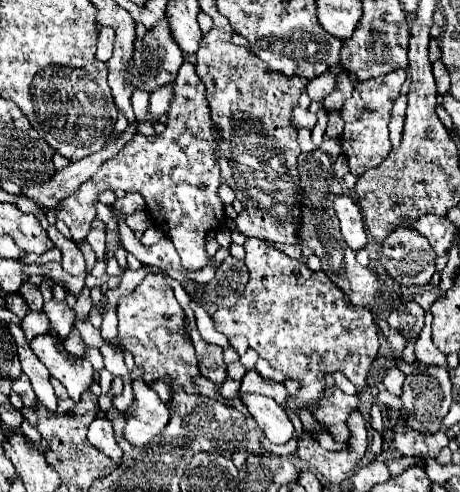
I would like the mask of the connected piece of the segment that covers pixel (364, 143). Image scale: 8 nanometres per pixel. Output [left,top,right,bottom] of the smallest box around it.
[340,70,406,176]

